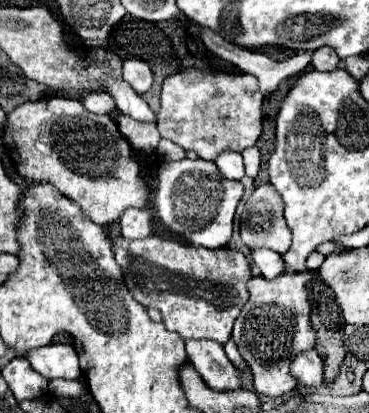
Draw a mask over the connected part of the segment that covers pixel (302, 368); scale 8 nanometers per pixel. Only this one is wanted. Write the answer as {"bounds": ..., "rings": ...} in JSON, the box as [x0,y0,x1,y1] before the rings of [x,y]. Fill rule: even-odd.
{"bounds":[290,350,322,388],"rings":[[[304,350],[294,354],[294,360],[290,362],[290,374],[298,380],[300,386],[316,386],[322,388],[322,358],[316,350]]]}

